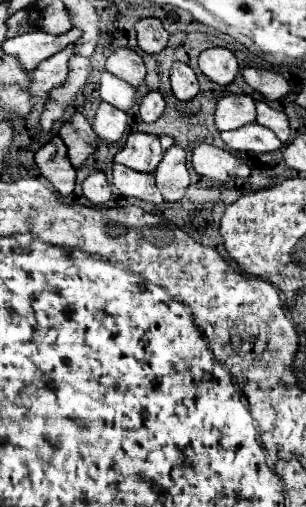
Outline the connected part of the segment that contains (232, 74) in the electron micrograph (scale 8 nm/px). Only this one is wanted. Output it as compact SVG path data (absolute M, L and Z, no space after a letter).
M208 48L198 58L200 70L216 84L230 84L236 78L238 62L228 48Z

